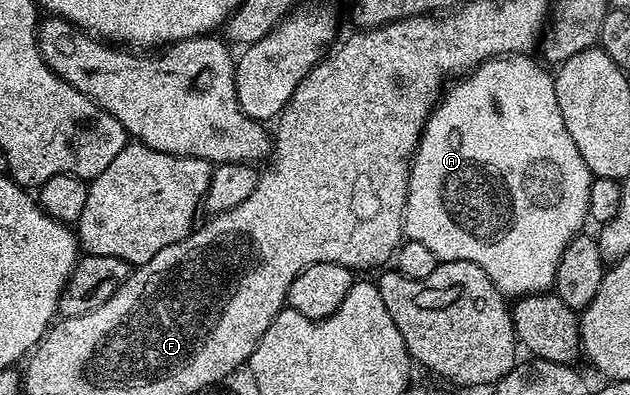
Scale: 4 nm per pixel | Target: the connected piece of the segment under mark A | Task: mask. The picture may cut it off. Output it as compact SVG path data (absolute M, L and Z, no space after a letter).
M526 54L493 57L445 89L438 105L430 113L422 137L418 139L418 151L412 157L410 193L406 199L406 213L402 219L406 240L415 240L423 246L428 246L428 250L436 254L439 262L459 260L480 266L480 270L488 274L490 281L507 298L533 296L535 292L553 289L556 270L560 266L564 250L574 241L574 237L585 229L582 227L588 224L588 190L592 179L590 171L584 157L580 155L576 142L572 142L572 134L568 134L568 126L564 126L564 114L560 114L560 102L556 102L553 75L549 71L546 73L536 61L530 59L534 58Z

